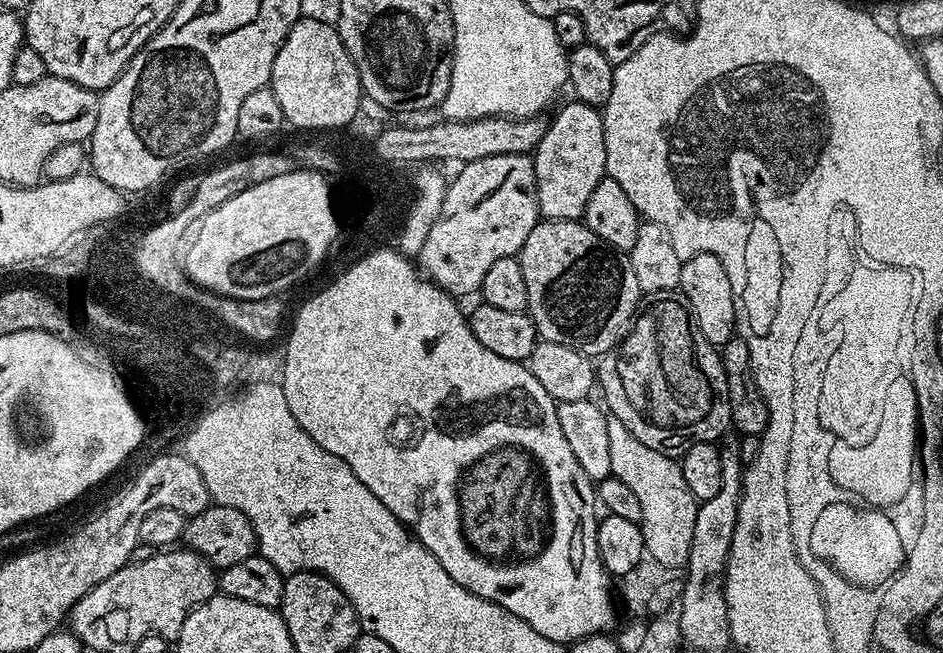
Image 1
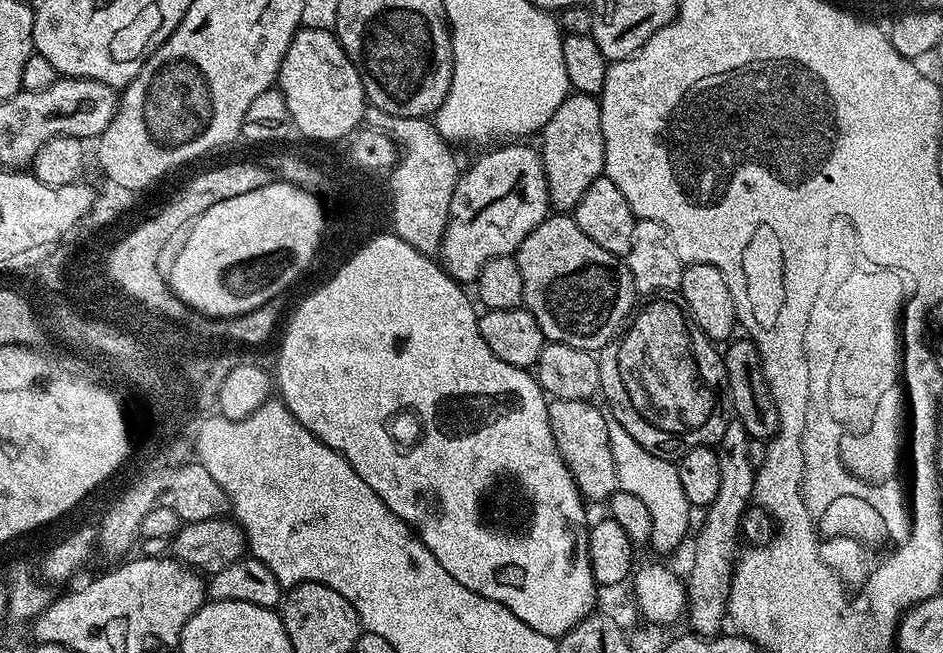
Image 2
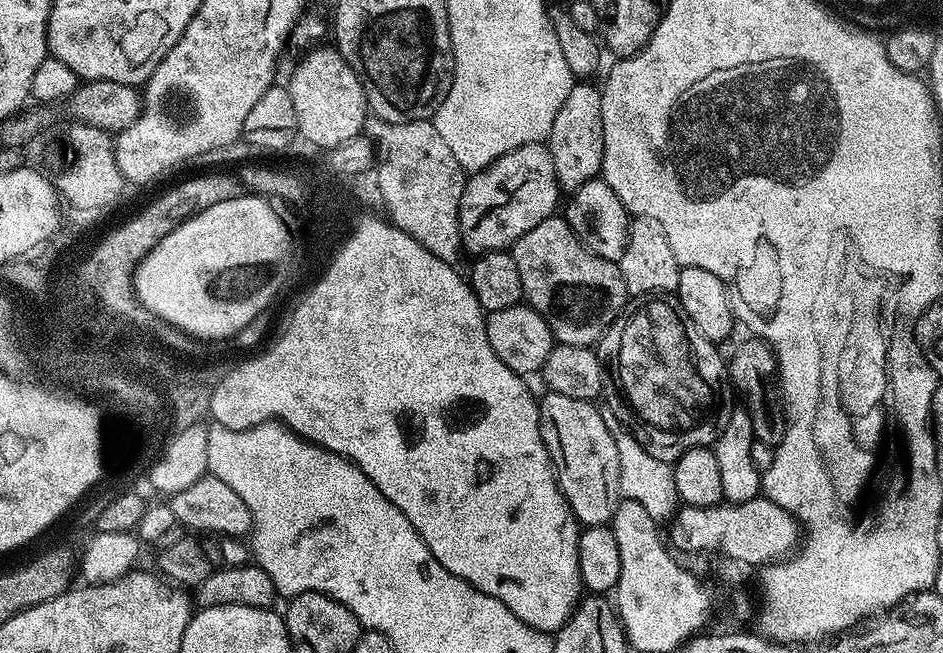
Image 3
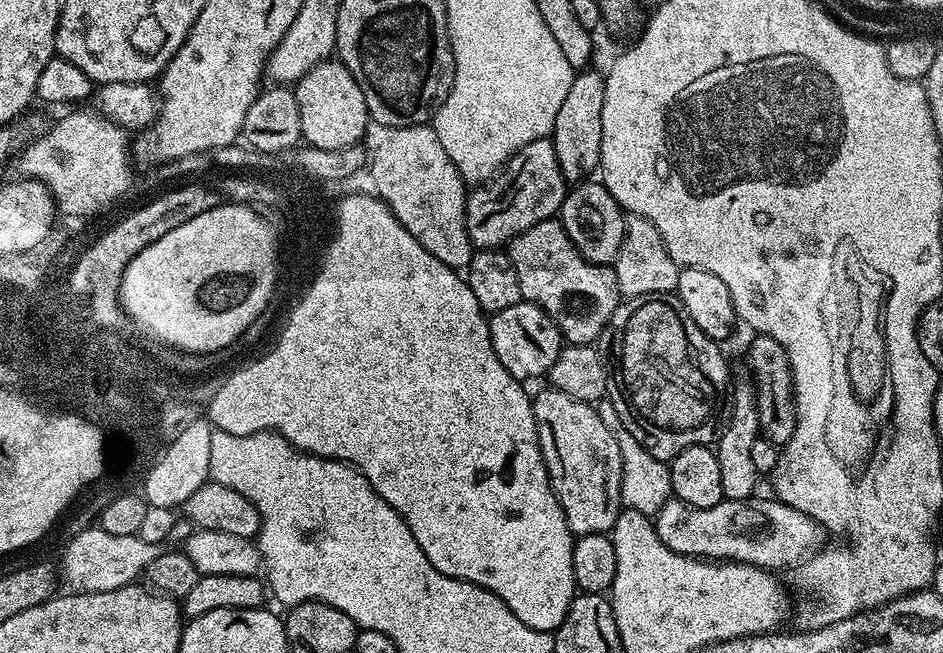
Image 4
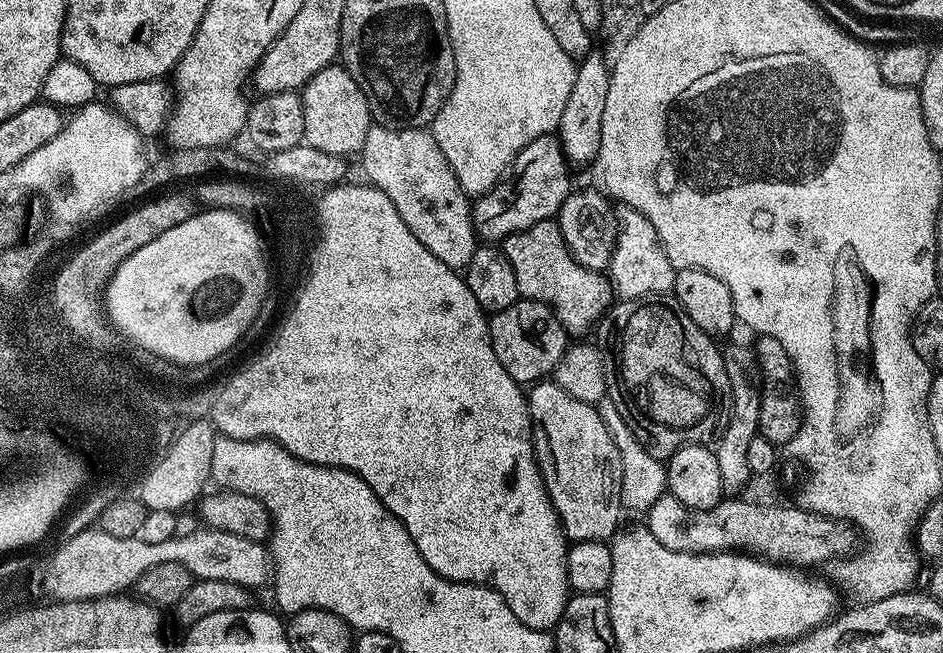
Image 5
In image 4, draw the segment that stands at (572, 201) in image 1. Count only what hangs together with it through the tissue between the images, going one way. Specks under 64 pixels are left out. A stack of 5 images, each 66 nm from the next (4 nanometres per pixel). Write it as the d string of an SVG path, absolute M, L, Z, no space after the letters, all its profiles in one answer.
M580 70L575 73L572 85L560 100L556 121L550 124L550 139L558 154L558 166L565 181L580 182L587 172L595 173L602 150L602 104L605 101L605 77L593 70Z

